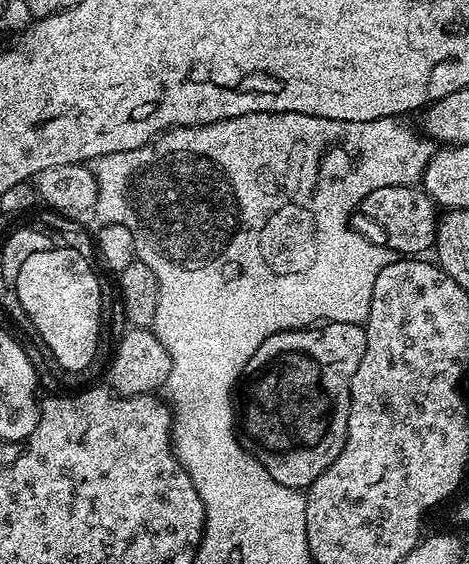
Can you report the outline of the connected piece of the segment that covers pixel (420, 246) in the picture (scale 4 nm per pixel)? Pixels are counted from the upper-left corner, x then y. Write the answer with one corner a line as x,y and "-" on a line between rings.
417,185
376,188
364,196
360,214
382,229
385,245
398,256
422,256
433,247
440,221
439,207

